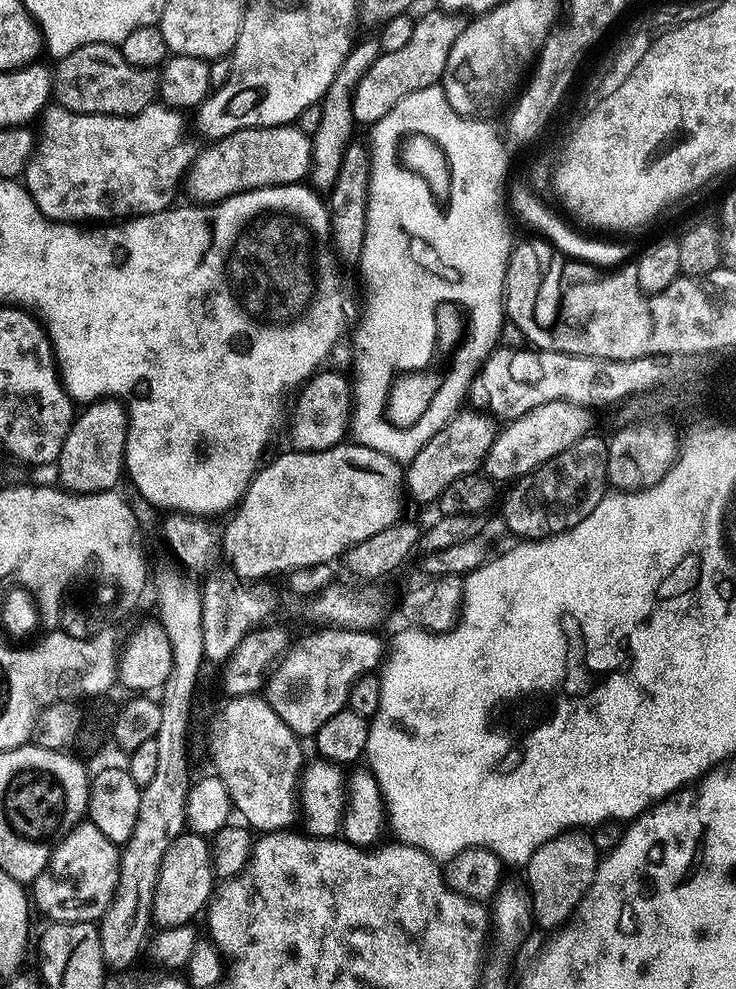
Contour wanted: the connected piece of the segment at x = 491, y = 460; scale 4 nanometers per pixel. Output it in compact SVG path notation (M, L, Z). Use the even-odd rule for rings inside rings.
M555 400L543 403L524 416L515 417L505 431L503 429L497 433L496 440L484 460L485 473L498 482L510 478L516 480L529 475L593 429L588 412L589 409L580 403ZM524 474L525 476L522 476Z

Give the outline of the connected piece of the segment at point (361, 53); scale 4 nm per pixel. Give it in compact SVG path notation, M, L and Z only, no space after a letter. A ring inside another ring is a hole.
M372 40L372 42L362 43L359 41L349 52L319 104L320 118L311 137L312 160L309 164L308 175L309 185L315 191L331 191L338 174L341 172L341 164L352 142L350 141L352 132L356 130L356 123L353 118L353 94L358 82L368 72L369 67L377 60L380 53L379 41Z

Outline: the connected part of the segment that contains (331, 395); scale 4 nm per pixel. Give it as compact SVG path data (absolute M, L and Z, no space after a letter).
M320 370L304 381L302 387L295 393L296 405L292 408L292 444L297 452L321 452L341 443L350 428L350 380L347 375L339 376L336 372Z

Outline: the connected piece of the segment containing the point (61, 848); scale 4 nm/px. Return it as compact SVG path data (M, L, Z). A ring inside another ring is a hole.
M77 822L67 831L55 841L48 853L48 864L30 885L35 907L37 904L52 922L95 917L112 899L118 882L121 849L91 822Z

